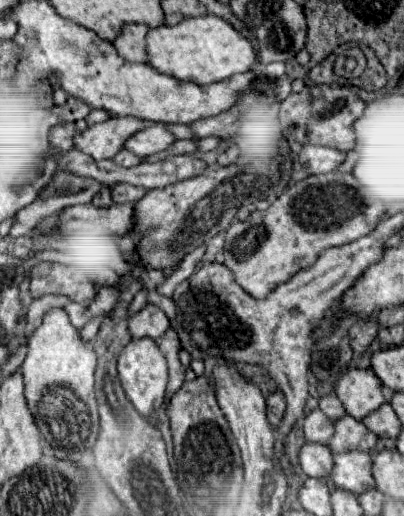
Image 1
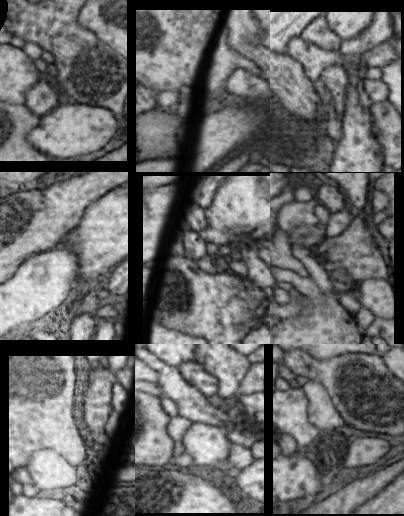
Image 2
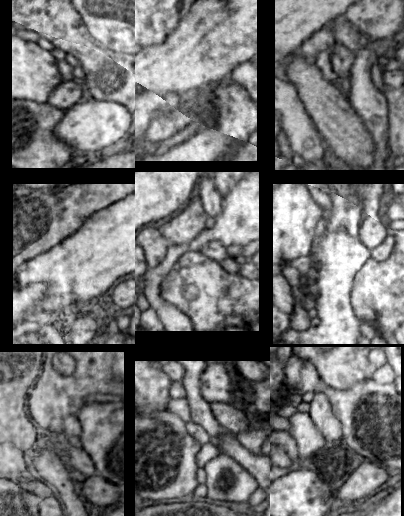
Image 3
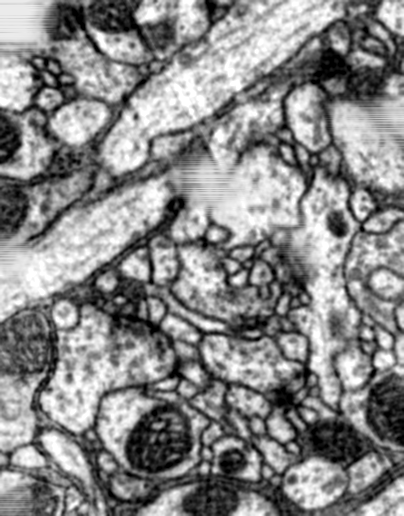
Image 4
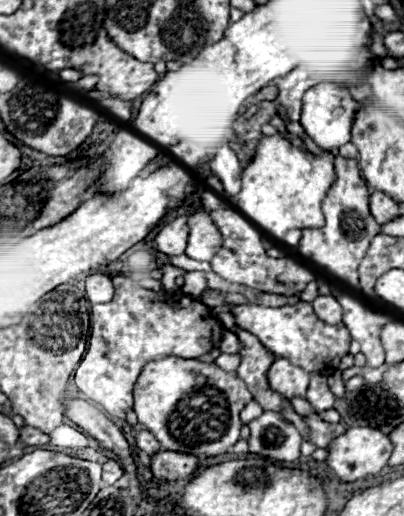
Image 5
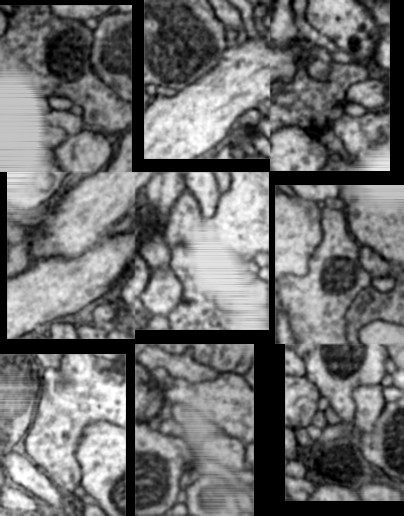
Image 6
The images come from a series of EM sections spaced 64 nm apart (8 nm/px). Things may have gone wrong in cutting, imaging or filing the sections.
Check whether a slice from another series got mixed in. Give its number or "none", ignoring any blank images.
1

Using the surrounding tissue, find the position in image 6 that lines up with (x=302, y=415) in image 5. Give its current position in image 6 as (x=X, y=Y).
(x=238, y=482)

